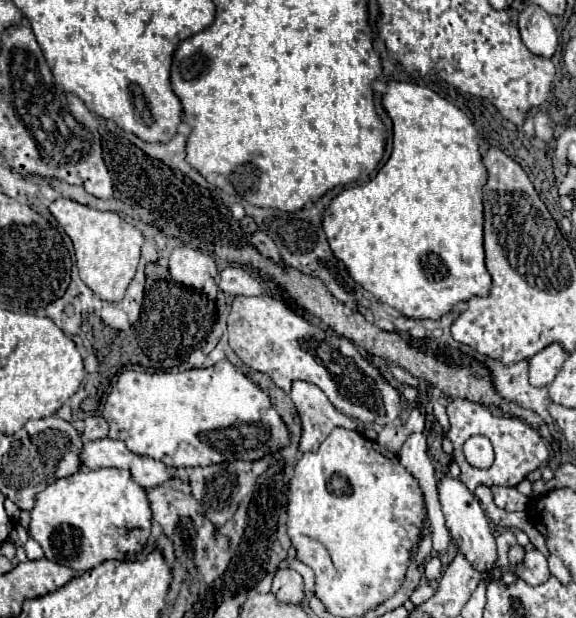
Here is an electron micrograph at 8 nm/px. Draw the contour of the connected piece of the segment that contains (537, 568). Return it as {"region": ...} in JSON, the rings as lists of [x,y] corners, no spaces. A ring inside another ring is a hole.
{"region":[[[536,549],[526,553],[524,561],[518,567],[514,567],[514,573],[520,579],[524,579],[528,585],[542,585],[550,577],[546,557]]]}

